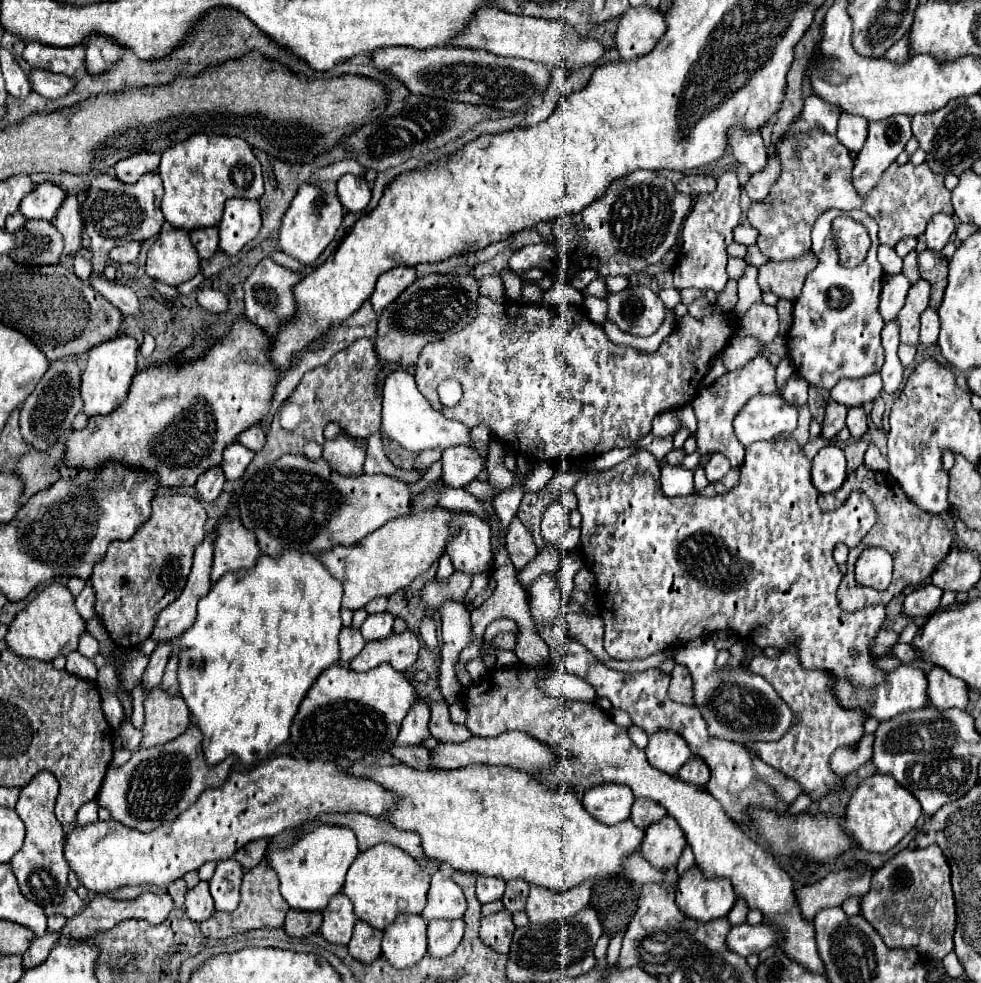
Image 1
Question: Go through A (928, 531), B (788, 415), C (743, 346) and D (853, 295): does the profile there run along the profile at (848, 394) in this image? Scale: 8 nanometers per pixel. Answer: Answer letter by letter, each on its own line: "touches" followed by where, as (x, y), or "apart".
A: apart
B: apart
C: apart
D: touches (853, 379)

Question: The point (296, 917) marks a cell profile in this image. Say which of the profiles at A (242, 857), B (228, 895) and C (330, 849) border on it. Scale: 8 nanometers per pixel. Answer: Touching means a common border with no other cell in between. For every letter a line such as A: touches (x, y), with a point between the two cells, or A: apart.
A: apart
B: apart
C: touches (306, 910)

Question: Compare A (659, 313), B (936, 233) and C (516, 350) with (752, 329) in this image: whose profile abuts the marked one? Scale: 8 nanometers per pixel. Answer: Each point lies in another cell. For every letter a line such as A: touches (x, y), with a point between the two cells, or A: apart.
A: apart
B: apart
C: touches (731, 335)

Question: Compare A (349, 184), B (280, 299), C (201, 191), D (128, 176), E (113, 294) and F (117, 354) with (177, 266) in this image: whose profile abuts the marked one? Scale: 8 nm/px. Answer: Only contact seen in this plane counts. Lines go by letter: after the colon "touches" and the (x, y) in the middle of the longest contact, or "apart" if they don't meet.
A: apart
B: apart
C: touches (177, 227)
D: apart
E: apart
F: apart

